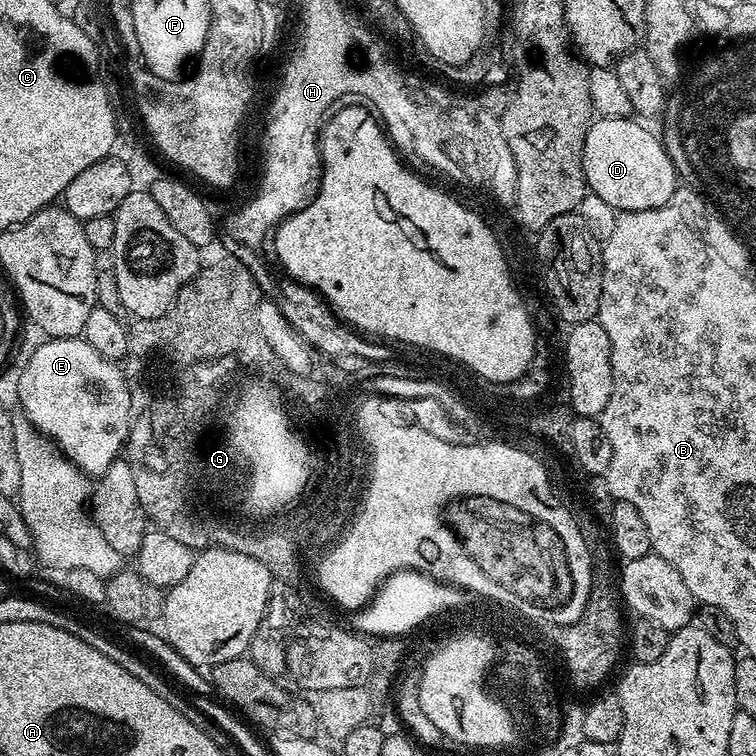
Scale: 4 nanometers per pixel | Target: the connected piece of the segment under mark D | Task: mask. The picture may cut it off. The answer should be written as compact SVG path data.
M610 116L593 119L588 127L586 142L584 143L584 173L591 195L597 196L604 204L609 204L616 212L633 212L634 210L650 210L670 202L676 193L676 168L668 157L668 152L656 141L652 132L647 132L635 119Z

